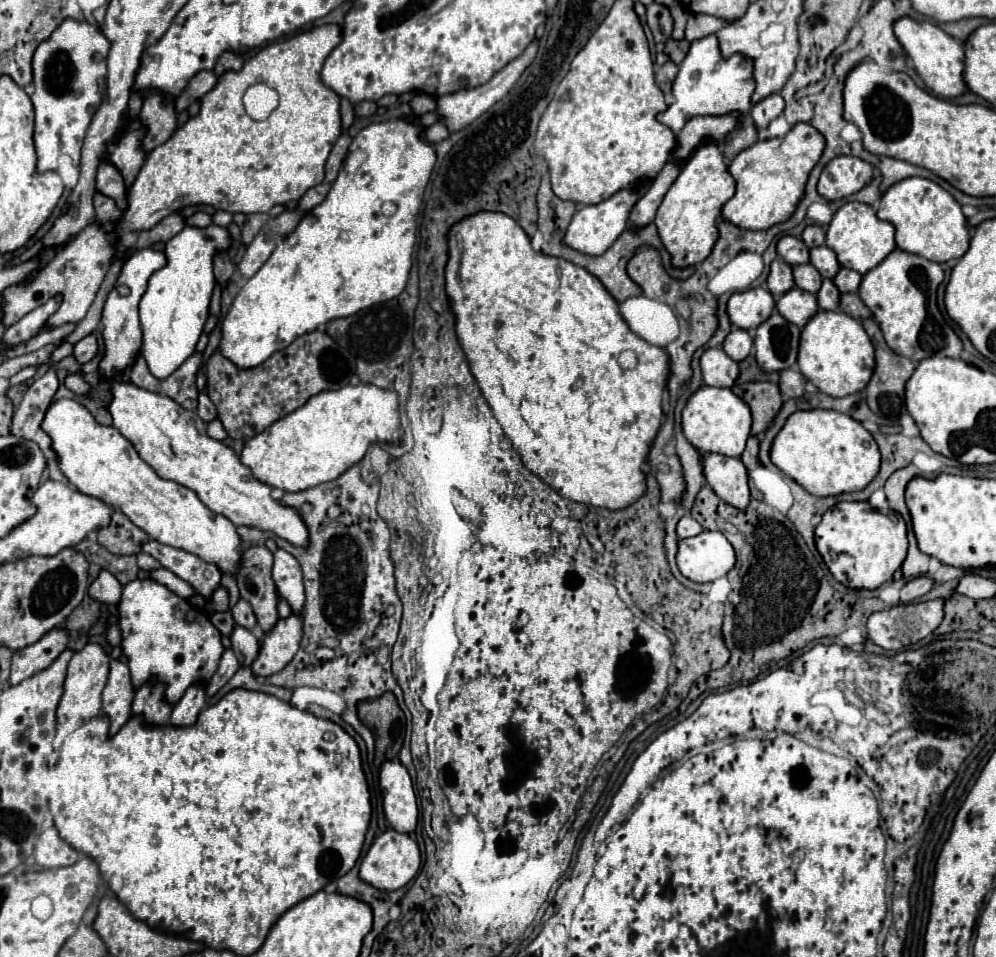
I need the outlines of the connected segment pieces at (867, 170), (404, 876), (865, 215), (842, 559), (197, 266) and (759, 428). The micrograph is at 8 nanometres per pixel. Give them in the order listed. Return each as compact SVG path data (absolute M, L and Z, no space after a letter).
M836 156L830 160L818 180L818 194L826 200L842 200L872 180L874 168L854 156Z
M386 830L372 842L368 854L360 862L360 878L380 890L398 890L406 886L420 870L420 850L412 836L396 830Z
M846 202L834 214L834 218L828 226L824 244L836 252L840 266L866 274L868 270L878 266L896 248L894 226L890 222L880 220L876 216L876 212L872 210L872 206L862 204L862 202Z
M838 502L822 516L822 522L814 530L814 542L830 574L840 584L874 590L892 580L906 558L906 522L900 514L882 514L868 502Z
M212 224L210 226L210 236L206 236L206 232L198 232L198 228L190 228L184 226L182 232L178 232L172 240L168 240L166 244L166 258L168 264L154 272L148 280L148 290L144 292L142 300L140 300L140 324L142 324L142 354L148 362L150 372L164 380L166 376L170 376L194 350L196 350L196 342L202 334L204 322L208 318L208 304L210 304L210 296L214 290L214 276L212 276L212 260L210 256L214 256L214 248L228 248L230 246L230 236L228 230L222 226Z
M746 382L732 386L732 392L740 396L752 412L752 436L760 436L772 424L776 412L782 406L782 396L778 386L772 382Z

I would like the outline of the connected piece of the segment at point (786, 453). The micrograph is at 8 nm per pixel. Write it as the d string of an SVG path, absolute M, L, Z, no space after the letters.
M798 410L788 416L776 434L770 460L792 480L802 484L814 496L836 496L842 492L858 492L878 474L878 446L872 434L850 416L834 410Z

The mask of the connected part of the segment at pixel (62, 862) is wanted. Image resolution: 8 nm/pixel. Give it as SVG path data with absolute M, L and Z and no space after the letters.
M54 826L46 828L34 844L34 860L42 868L54 870L54 868L62 868L62 866L72 866L78 862L78 858L80 858L80 854L58 836Z

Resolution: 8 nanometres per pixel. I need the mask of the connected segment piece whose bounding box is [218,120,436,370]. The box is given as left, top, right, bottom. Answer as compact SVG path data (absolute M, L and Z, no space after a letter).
M408 120L370 124L352 140L334 186L326 200L300 220L296 230L282 238L262 268L246 280L222 320L220 354L238 368L256 368L274 352L284 350L298 336L314 332L318 326L352 316L364 308L396 298L408 282L412 250L416 242L416 214L424 188L430 180L436 152L420 138L422 128Z

